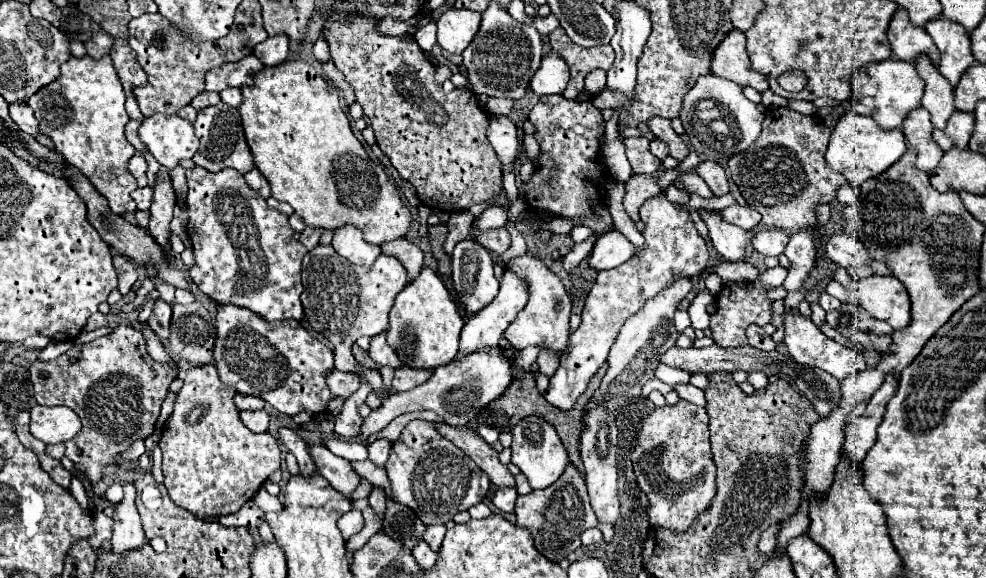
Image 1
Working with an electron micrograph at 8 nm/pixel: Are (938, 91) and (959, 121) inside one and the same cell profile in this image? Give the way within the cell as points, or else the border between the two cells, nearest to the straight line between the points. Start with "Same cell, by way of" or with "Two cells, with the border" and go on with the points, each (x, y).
Two cells, with the border (933, 129), (943, 130), (944, 128), (946, 128), (950, 116), (955, 111)

